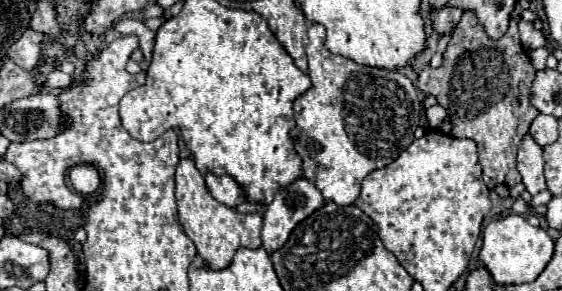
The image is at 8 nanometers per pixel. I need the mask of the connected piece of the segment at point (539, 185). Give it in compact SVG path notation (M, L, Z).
M530 134L524 136L518 148L518 172L522 174L522 182L532 196L546 190L542 148L532 140Z

